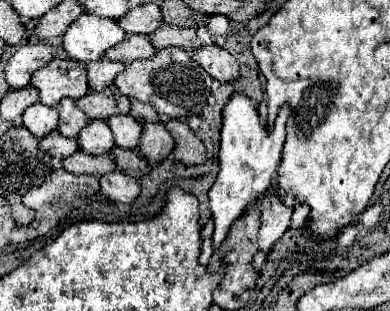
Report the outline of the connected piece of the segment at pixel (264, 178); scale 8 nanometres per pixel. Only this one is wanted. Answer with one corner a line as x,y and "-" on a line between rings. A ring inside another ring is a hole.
234,92
226,102
226,106
222,108
222,132
220,132
220,152
218,152
220,172
208,192
210,212
214,218
214,234
212,234
214,248
218,248
220,242
226,238
228,228
238,216
242,216
244,208
276,184
278,164
282,158
280,154
286,140
284,126
290,114
292,112
288,106
280,108
274,126
268,128
268,124
260,120
258,102
246,96
244,92

